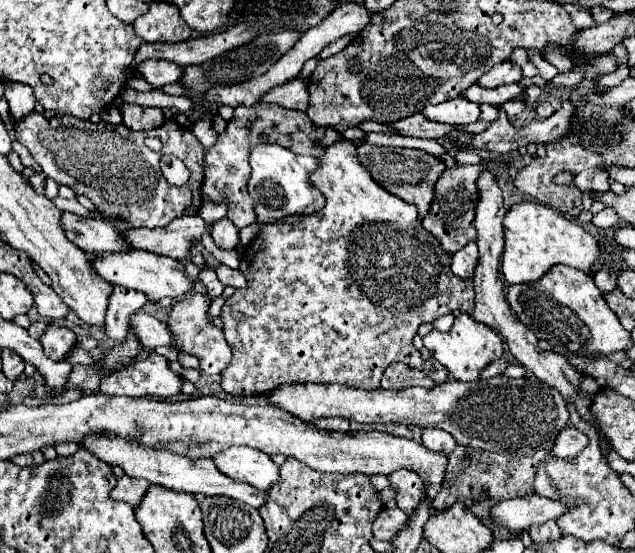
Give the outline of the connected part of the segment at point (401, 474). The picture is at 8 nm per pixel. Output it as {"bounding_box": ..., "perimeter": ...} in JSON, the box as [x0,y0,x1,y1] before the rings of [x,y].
{"bounding_box":[387,469,423,513],"perimeter":[[[399,469],[395,473],[389,473],[387,479],[389,485],[395,489],[397,507],[403,509],[405,513],[413,513],[423,493],[423,481],[419,481],[419,477],[415,477],[415,473],[411,473],[409,469]]]}

